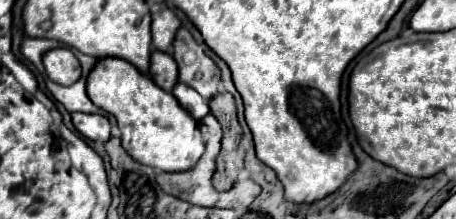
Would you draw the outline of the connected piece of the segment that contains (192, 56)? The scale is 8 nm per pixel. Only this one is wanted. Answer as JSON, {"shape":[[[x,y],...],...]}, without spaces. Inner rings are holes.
{"shape":[[[181,27],[173,43],[173,57],[179,65],[179,81],[195,89],[207,101],[211,101],[221,91],[221,71],[215,61],[205,55],[203,47],[193,39],[193,35]]]}

